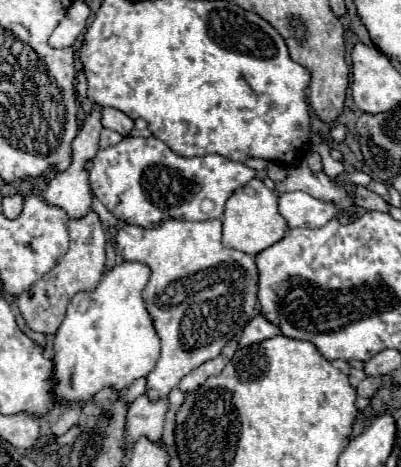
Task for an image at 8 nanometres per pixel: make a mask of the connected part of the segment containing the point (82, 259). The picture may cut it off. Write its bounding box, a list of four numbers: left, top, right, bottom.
[18,212,106,334]

